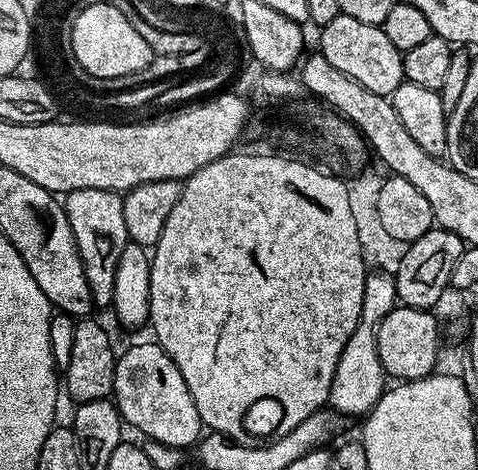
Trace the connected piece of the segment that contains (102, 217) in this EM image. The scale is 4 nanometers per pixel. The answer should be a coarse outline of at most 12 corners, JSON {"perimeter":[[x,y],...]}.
{"perimeter":[[84,188],[64,205],[95,307],[110,306],[130,241],[123,195]]}

